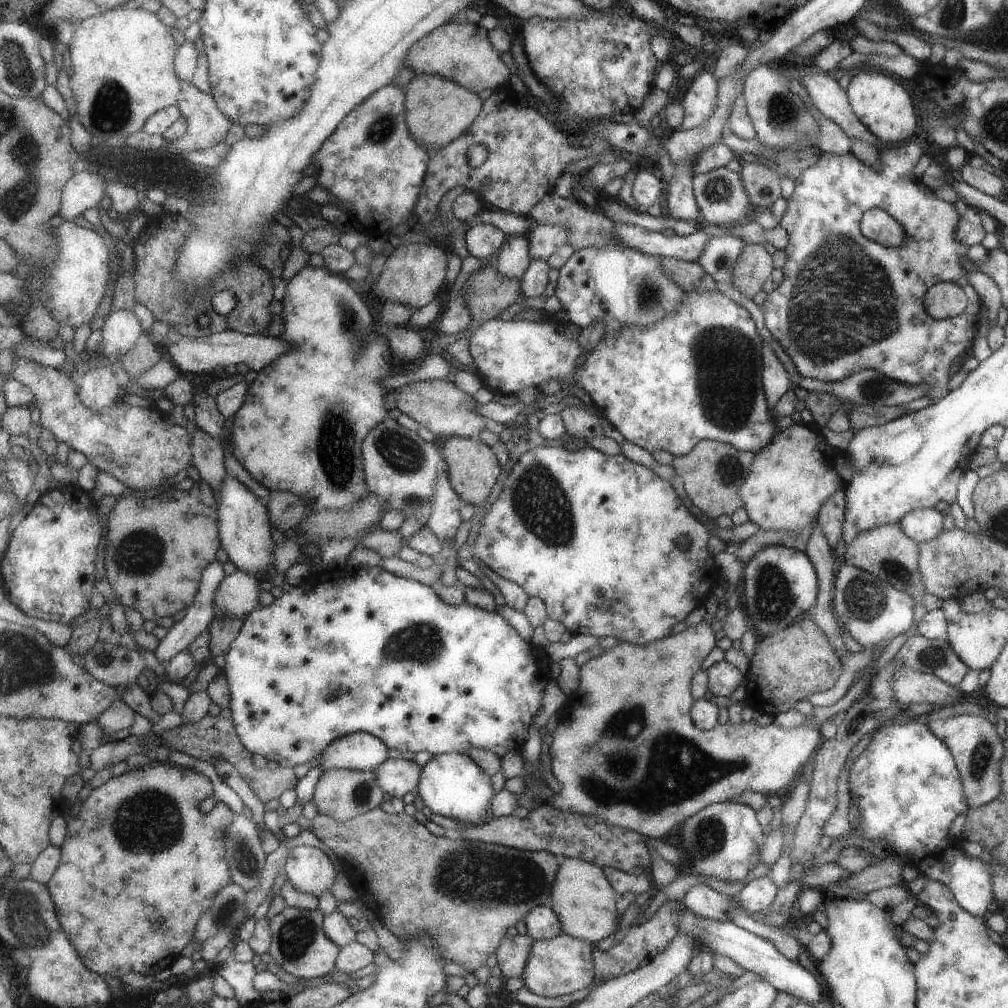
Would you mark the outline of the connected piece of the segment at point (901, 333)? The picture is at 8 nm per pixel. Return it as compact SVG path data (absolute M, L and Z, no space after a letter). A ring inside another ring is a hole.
M904 142L888 145L877 151L877 161L881 168L877 172L874 167L855 158L850 150L841 154L823 152L813 166L795 174L793 192L786 200L787 208L778 224L787 232L788 237L787 246L783 250L787 260L780 269L783 280L775 290L767 294L760 307L765 328L791 359L800 378L837 382L869 369L875 370L887 380L903 382L907 386L929 384L931 390L923 397L928 397L930 404L949 392L949 366L955 358L970 350L981 305L961 265L961 258L968 247L955 238L959 217L954 204L945 203L935 196L934 190L925 186L913 174L922 155L922 149L917 144ZM877 207L901 224L903 232L907 234L905 244L889 248L861 235L859 222L863 212ZM939 282L952 282L963 289L967 307L962 314L944 320L935 320L925 314L924 294Z

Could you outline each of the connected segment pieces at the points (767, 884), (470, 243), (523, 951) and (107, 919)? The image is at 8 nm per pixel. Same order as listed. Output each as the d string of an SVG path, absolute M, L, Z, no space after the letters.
M759 876L751 881L745 881L736 899L741 902L747 915L755 914L755 912L765 910L773 902L777 890L769 876Z
M477 224L466 232L465 244L470 255L486 259L492 254L500 253L507 239L508 236L499 228L490 224Z
M528 934L505 938L505 940L501 942L501 946L499 946L499 949L496 951L496 955L498 966L505 981L513 977L522 977L534 942L535 938Z
M154 760L147 766L136 769L129 768L121 776L115 776L101 787L94 788L91 795L81 805L78 814L67 824L67 839L61 846L63 862L48 886L50 894L53 894L53 901L57 906L57 914L61 918L61 924L65 926L65 932L69 934L73 946L81 954L81 960L89 966L90 970L103 977L113 976L119 979L130 972L143 976L152 975L155 978L157 974L173 966L187 944L193 940L193 934L195 934L199 920L213 906L213 900L217 898L217 894L225 886L234 882L229 860L227 860L225 828L229 828L233 824L235 814L225 802L216 802L210 807L206 807L207 799L212 798L213 794L215 794L213 782L197 769Z

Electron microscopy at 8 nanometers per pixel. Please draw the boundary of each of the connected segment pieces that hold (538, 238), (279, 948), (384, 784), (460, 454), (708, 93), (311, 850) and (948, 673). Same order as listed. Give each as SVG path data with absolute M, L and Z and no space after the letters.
M537 225L527 235L530 243L531 259L547 259L560 246L568 244L569 232L561 226Z
M285 905L285 908L270 920L270 926L274 932L274 940L269 953L274 957L274 963L300 982L312 983L313 979L329 975L336 968L341 946L325 934L324 916L318 908L305 910Z
M391 759L374 771L377 784L387 794L387 798L404 798L417 790L421 782L423 766L408 759Z
M451 436L445 441L443 456L449 466L449 478L463 502L480 506L491 496L491 488L495 486L503 468L503 458L497 452L495 447L487 446L477 438Z
M698 72L678 104L683 110L683 121L678 130L690 130L705 122L715 110L716 81L709 72Z
M313 846L295 847L289 854L285 870L293 888L317 897L325 892L331 893L337 882L338 871L329 856Z
M909 636L901 644L895 658L911 670L933 674L933 677L945 682L951 688L958 687L967 674L967 666L957 658L949 644L942 638L927 640L923 636Z

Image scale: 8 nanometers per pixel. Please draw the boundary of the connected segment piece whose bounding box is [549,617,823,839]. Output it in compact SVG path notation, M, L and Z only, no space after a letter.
M706 617L698 624L687 626L679 634L671 633L665 638L649 642L647 646L618 643L616 646L604 650L597 658L587 659L587 662L581 667L579 688L570 697L573 700L573 714L570 713L565 722L561 720L561 726L554 731L553 740L549 744L551 773L559 785L550 801L553 808L563 812L575 812L581 816L601 818L601 822L605 820L605 822L609 822L609 826L621 826L621 828L636 831L651 839L661 839L675 824L681 823L708 805L727 801L729 798L737 797L746 791L768 795L778 794L788 788L796 777L800 776L805 762L815 753L823 741L818 730L809 730L803 726L793 728L793 730L785 730L785 728L775 726L773 722L767 726L758 726L753 719L749 722L742 721L741 724L731 724L726 721L724 724L715 724L709 730L698 730L693 726L688 711L692 701L690 683L693 676L700 671L703 658L715 647L714 633L716 628L715 620L712 617Z

